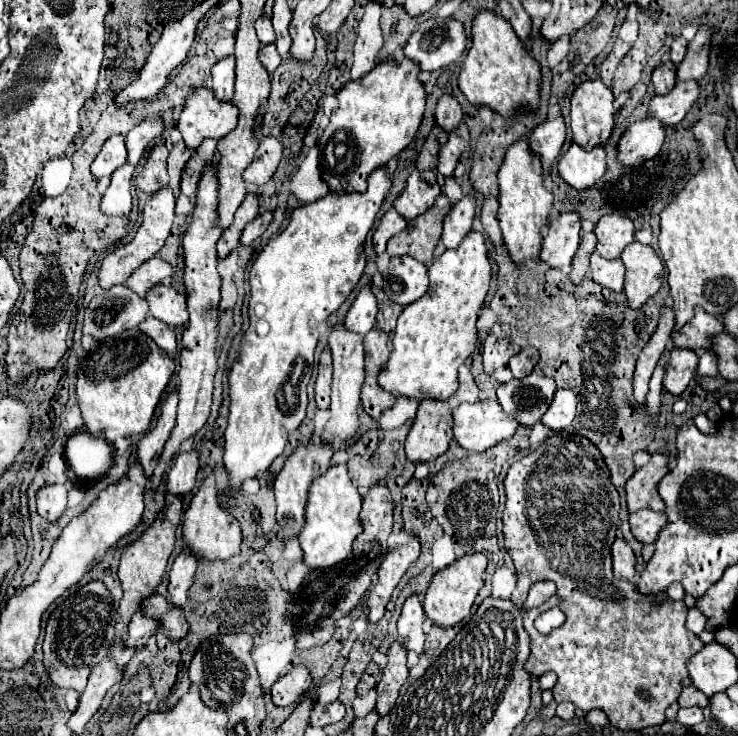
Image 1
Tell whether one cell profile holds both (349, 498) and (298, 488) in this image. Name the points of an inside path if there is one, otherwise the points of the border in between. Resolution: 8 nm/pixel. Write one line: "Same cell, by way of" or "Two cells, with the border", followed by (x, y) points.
Two cells, with the border (298, 537), (300, 530), (304, 527), (304, 514), (310, 484), (318, 476), (327, 472), (331, 465)

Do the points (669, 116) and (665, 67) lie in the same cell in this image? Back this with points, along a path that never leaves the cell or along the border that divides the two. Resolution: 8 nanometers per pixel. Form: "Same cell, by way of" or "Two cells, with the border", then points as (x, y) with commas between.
Two cells, with the border (656, 95), (669, 94), (672, 91), (672, 88), (674, 88), (674, 86), (676, 85), (677, 81)

